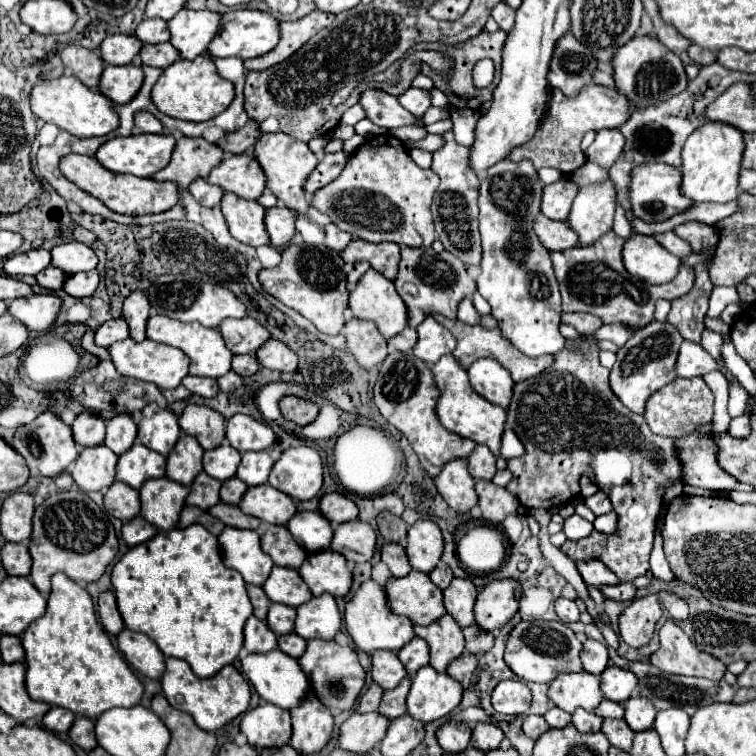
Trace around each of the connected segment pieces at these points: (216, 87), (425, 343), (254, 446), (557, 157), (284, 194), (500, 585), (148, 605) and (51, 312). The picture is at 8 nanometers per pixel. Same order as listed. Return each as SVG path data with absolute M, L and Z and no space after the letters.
M200 54L196 60L176 60L172 66L168 66L152 88L152 100L166 116L204 122L228 108L228 104L234 100L234 84L218 74L212 58Z
M426 316L424 322L416 328L418 344L414 346L414 356L424 360L428 366L436 364L440 356L454 352L456 338L448 332L434 316Z
M234 414L226 426L226 440L244 454L248 450L268 450L276 436L266 422L258 422L246 414Z
M598 84L586 86L578 98L566 98L560 90L552 90L546 118L542 120L540 128L536 130L536 136L528 140L528 144L522 144L520 148L514 148L508 158L514 162L520 162L522 158L530 158L536 168L552 166L558 168L564 174L574 172L582 166L582 150L580 142L582 136L588 130L602 130L602 128L620 128L624 120L628 120L632 112L632 104L628 104L628 98L612 88L604 88Z
M276 132L276 134L262 134L262 138L258 140L258 144L252 150L256 154L256 160L260 162L260 166L264 168L264 174L268 178L268 188L272 190L272 194L290 210L298 212L298 214L306 214L308 212L308 198L304 192L304 180L312 174L312 170L318 164L318 156L308 148L306 142L294 140L284 132Z
M516 580L488 582L476 598L474 606L476 624L480 624L480 628L488 632L504 626L518 612L520 598L522 598L522 588L520 584L516 584Z
M192 524L184 530L174 528L158 532L152 540L130 548L112 568L112 586L124 624L156 640L164 656L186 660L196 676L210 678L238 656L242 648L242 630L246 618L252 614L252 604L246 594L246 582L236 570L224 566L218 538L204 526Z
M32 294L26 298L12 300L8 306L8 312L18 318L28 330L44 332L48 330L62 308L62 298L56 294Z

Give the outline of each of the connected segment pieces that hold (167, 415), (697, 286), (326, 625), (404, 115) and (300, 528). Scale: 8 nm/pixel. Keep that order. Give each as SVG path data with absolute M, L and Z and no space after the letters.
M148 404L142 410L142 418L138 422L138 438L144 446L150 446L154 452L168 456L180 438L178 418L170 408L160 408L156 404Z
M696 264L694 270L696 270L694 288L688 294L672 300L668 322L676 326L686 340L700 342L700 334L704 330L704 316L708 310L708 298L714 290L714 284L710 282L706 264Z
M332 594L314 596L302 606L298 606L296 628L294 632L300 634L304 640L334 640L342 626L342 618Z
M366 90L360 98L362 108L366 110L368 118L382 128L400 128L400 126L412 126L416 122L422 122L424 126L434 124L440 120L440 114L424 114L422 118L410 114L404 110L398 102L398 98L382 92L382 90Z
M298 512L290 522L288 530L296 538L296 542L308 552L320 552L330 548L332 528L320 512Z

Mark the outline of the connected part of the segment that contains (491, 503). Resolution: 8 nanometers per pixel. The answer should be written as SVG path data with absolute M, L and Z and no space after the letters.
M476 480L476 494L478 506L482 510L482 520L490 524L500 524L508 514L516 512L520 506L516 494L512 494L504 486L496 486L494 482Z

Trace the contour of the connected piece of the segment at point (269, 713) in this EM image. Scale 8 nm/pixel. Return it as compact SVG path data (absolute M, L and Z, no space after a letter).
M260 704L244 714L240 730L246 734L250 746L284 746L292 736L290 712L272 704Z

